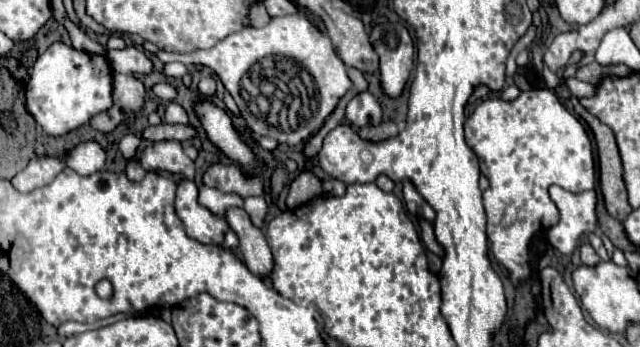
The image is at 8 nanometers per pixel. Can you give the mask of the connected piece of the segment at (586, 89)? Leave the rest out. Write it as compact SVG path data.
M569 78L567 80L567 86L569 86L569 90L571 90L571 94L575 94L577 98L583 98L583 96L593 96L595 94L595 86L593 84L587 84L587 82L579 82L577 78Z

